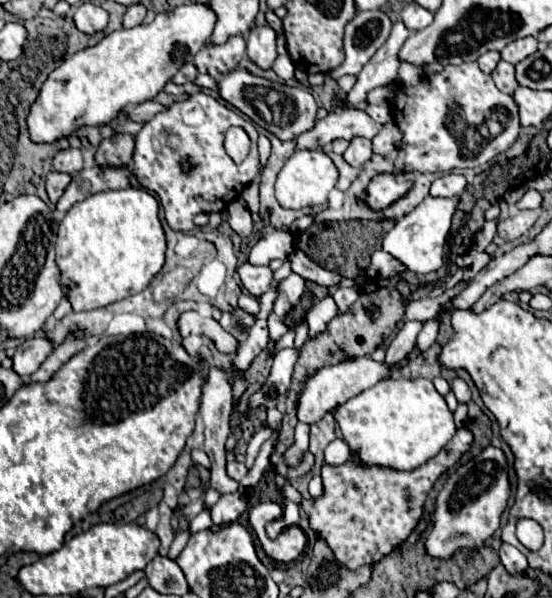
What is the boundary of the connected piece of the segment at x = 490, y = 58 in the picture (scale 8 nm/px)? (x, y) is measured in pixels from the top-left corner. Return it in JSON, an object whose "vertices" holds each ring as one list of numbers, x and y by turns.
{"vertices":[[489,51,489,53,485,53,485,55,481,55,479,59,477,59,477,63,479,63,479,69,483,71,483,73,493,73,493,69,497,67,497,63,499,63,499,51]]}

